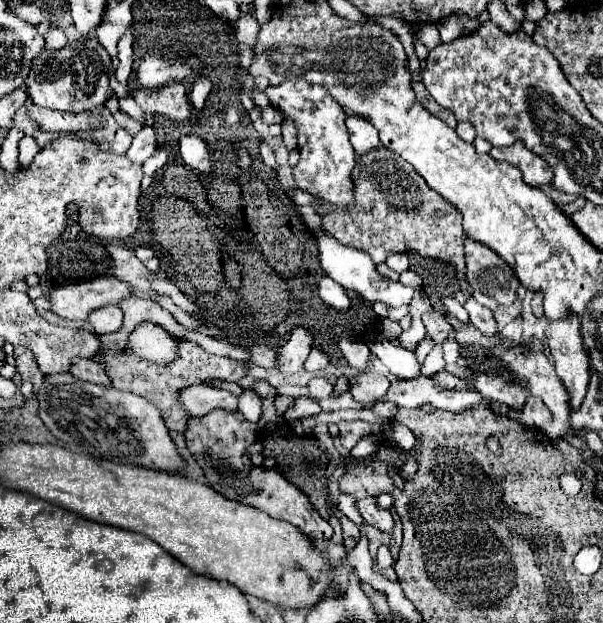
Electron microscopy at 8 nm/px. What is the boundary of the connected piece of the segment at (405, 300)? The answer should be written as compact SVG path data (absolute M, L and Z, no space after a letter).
M316 229L314 231L316 243L318 243L318 257L320 257L320 265L322 269L342 287L356 291L368 305L372 305L374 301L382 301L388 307L400 307L400 305L408 305L412 299L414 289L404 287L398 281L388 281L384 277L380 277L376 273L374 263L370 261L370 257L366 257L366 253L354 249L354 247L346 247L342 243L338 243L338 239L334 239L330 233L326 233L324 229Z

